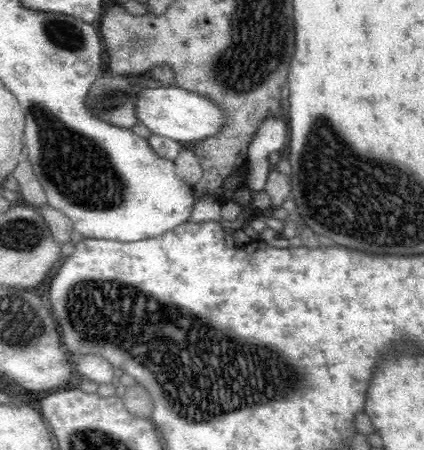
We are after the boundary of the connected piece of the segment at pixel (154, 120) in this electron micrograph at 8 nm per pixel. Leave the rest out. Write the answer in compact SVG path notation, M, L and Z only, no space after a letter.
M175 86L169 88L140 87L136 99L136 117L150 129L151 133L160 137L168 137L179 144L190 145L204 136L213 134L221 124L221 109L214 102L200 97L196 92L186 91Z

